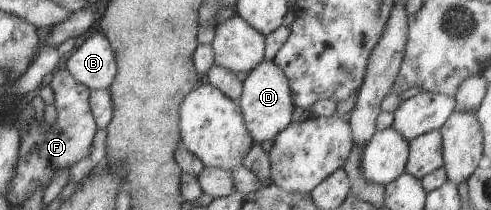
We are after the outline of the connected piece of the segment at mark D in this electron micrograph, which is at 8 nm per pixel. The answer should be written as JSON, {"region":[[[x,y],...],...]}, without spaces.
{"region":[[[261,61],[242,82],[242,91],[238,100],[241,114],[249,136],[255,143],[273,139],[291,120],[292,103],[287,77],[273,61]]]}

